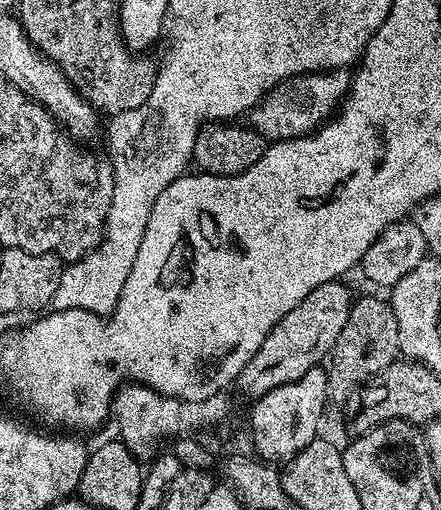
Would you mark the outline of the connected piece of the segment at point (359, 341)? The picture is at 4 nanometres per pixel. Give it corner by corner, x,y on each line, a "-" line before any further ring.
374,295
355,298
348,322
344,329
340,329
340,337
336,337
336,345
328,356
330,367
327,366
325,372
328,377
329,402
342,403
354,390
357,392
377,380
382,371
399,358
401,350
400,329
396,323
396,313
390,308
389,302
385,298
377,299

